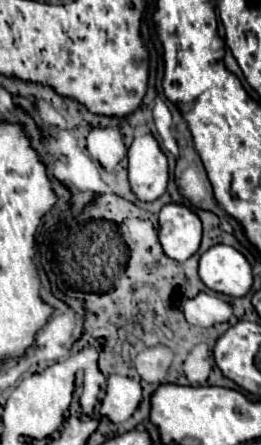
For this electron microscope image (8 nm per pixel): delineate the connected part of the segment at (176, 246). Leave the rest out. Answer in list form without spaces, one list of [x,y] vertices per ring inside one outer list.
[[[174,203],[164,205],[158,215],[158,223],[160,245],[170,259],[182,263],[198,251],[202,239],[202,223],[188,207]]]

